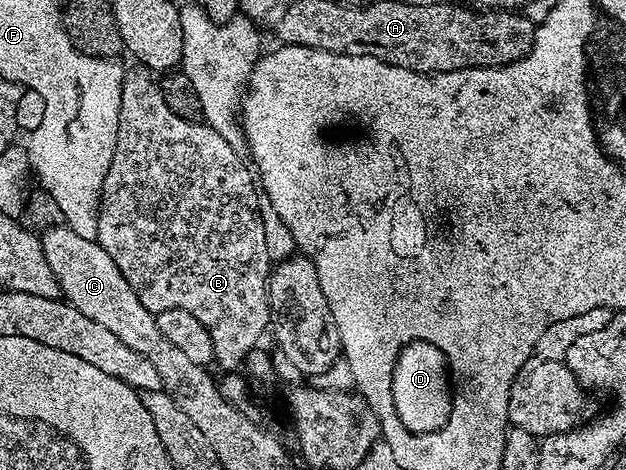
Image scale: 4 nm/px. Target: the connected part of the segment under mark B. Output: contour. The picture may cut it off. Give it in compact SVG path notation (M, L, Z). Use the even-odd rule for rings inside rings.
M136 67L136 70L125 72L124 82L122 83L122 107L120 108L120 118L118 119L118 143L114 151L114 159L110 163L110 171L104 180L104 186L100 192L100 210L98 211L98 231L96 232L96 240L100 242L100 246L106 251L106 255L110 255L110 259L114 259L114 263L118 263L118 271L122 271L122 275L126 279L126 283L130 283L130 287L134 287L134 295L138 295L138 299L142 299L142 307L146 307L151 313L157 314L162 311L170 311L171 309L181 309L182 311L190 311L190 315L194 315L194 319L198 319L198 323L202 323L202 327L206 327L206 331L210 331L210 343L214 343L214 351L212 352L215 364L221 365L221 370L236 371L247 362L248 354L261 344L260 336L269 328L269 306L268 306L268 280L270 274L270 262L266 253L266 231L262 231L262 219L260 218L260 202L261 194L258 192L257 182L254 180L254 173L251 168L239 157L237 146L232 145L226 139L222 139L222 135L218 131L214 131L206 123L200 121L187 121L178 115L174 115L174 111L170 111L170 107L166 107L166 99L162 92L158 81L155 81L153 74L143 67Z

